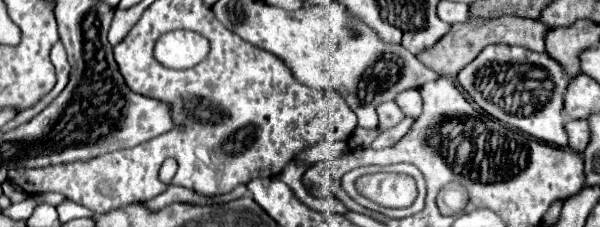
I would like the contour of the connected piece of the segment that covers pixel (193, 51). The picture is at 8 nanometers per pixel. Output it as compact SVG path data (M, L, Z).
M176 29L162 35L154 46L156 62L172 70L198 64L208 54L208 40L196 32Z

